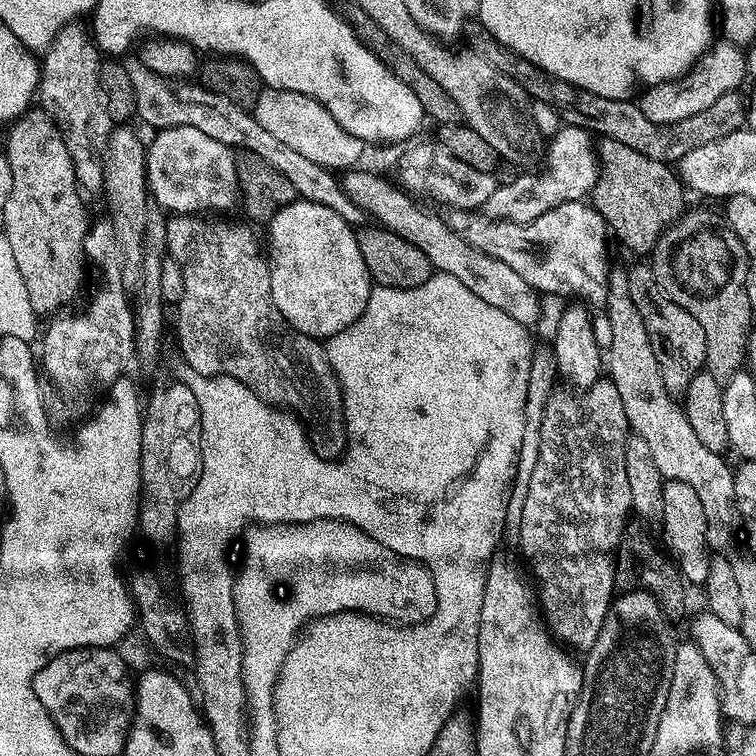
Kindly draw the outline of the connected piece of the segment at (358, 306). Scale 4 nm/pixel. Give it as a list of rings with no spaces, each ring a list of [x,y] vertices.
[[[295,199],[292,203],[287,204],[285,208],[280,208],[274,214],[274,218],[269,220],[266,225],[268,231],[268,244],[266,240],[266,259],[268,269],[270,270],[270,290],[274,298],[274,306],[278,306],[280,316],[292,327],[293,332],[301,332],[307,336],[312,336],[316,340],[324,342],[330,336],[337,336],[342,330],[351,328],[352,323],[360,319],[360,316],[368,310],[368,299],[374,287],[372,276],[366,270],[366,262],[362,262],[362,250],[358,250],[358,242],[356,241],[356,232],[353,225],[345,222],[341,216],[334,214],[334,210],[330,210],[326,206],[318,206],[309,200]]]

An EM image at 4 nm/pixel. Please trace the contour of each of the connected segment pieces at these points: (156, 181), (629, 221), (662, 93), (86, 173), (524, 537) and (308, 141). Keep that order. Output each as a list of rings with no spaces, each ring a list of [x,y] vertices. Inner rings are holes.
[[[174,126],[162,128],[155,133],[152,141],[148,140],[147,160],[145,170],[147,172],[147,186],[151,199],[157,209],[177,216],[195,217],[196,212],[224,212],[227,208],[237,207],[240,200],[240,183],[238,182],[238,170],[236,169],[237,153],[202,134],[202,130],[194,130],[194,126]]]
[[[601,139],[598,144],[598,155],[600,157],[600,177],[596,180],[595,186],[590,193],[590,203],[596,209],[601,218],[603,218],[607,231],[612,232],[629,248],[632,252],[637,252],[637,257],[644,258],[651,254],[656,249],[656,244],[662,238],[663,234],[672,224],[675,224],[680,219],[682,213],[685,211],[684,192],[686,193],[685,185],[682,183],[681,177],[669,165],[658,162],[654,158],[646,158],[646,154],[638,154],[638,150],[630,150],[630,146],[622,146],[622,142],[614,142],[613,140]]]
[[[713,43],[707,52],[701,53],[700,59],[683,76],[643,89],[638,100],[642,114],[646,114],[646,118],[650,118],[650,122],[655,124],[669,124],[682,122],[682,118],[691,118],[693,114],[707,110],[713,102],[722,98],[722,94],[735,92],[741,87],[740,83],[745,83],[748,71],[744,53],[745,49],[738,44]]]
[[[73,22],[65,26],[46,49],[42,56],[40,66],[40,87],[38,89],[38,104],[41,104],[43,115],[55,124],[60,132],[60,139],[70,158],[76,183],[81,193],[100,192],[104,187],[105,157],[108,150],[108,140],[114,129],[114,122],[110,114],[106,114],[106,102],[104,92],[100,88],[100,70],[102,67],[102,54],[93,44],[90,32],[83,23]]]
[[[601,378],[583,391],[581,400],[558,400],[552,398],[545,410],[545,418],[542,419],[541,441],[538,449],[538,462],[534,470],[527,473],[528,489],[524,492],[524,505],[520,508],[520,548],[528,559],[527,567],[532,567],[531,575],[536,575],[535,583],[538,585],[538,599],[542,609],[542,619],[548,625],[549,632],[561,645],[569,649],[580,648],[586,650],[594,646],[594,638],[598,636],[598,630],[602,628],[602,622],[608,613],[608,606],[614,599],[612,583],[617,583],[615,567],[613,567],[613,553],[619,542],[624,525],[630,520],[632,499],[630,498],[630,478],[626,478],[626,466],[624,465],[624,441],[629,435],[630,429],[626,410],[622,410],[622,398],[618,398],[618,390],[612,385],[611,379]]]
[[[264,86],[254,107],[254,115],[258,126],[264,127],[273,138],[278,138],[285,146],[290,146],[297,154],[310,158],[310,162],[318,162],[318,166],[333,170],[352,170],[364,156],[365,141],[354,138],[314,98],[306,94],[298,94],[292,90],[278,90]]]

